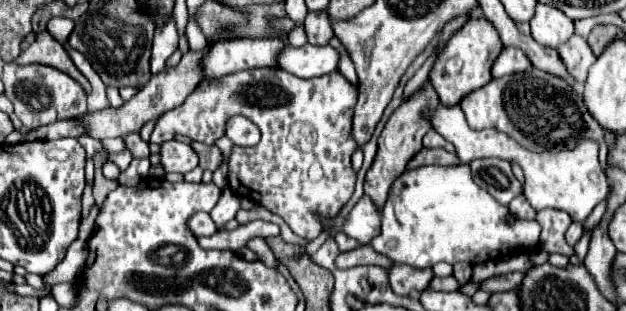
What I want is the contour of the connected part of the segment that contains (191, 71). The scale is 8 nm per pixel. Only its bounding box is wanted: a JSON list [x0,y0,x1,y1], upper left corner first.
[82,42,212,140]

